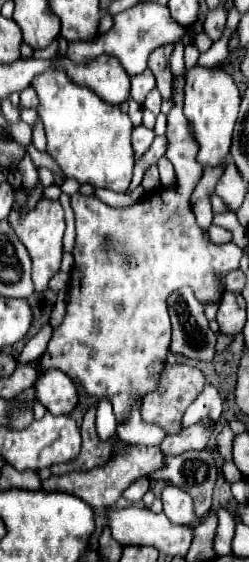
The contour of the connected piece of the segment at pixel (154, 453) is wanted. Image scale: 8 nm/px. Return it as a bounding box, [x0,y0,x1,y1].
[41,444,163,508]

